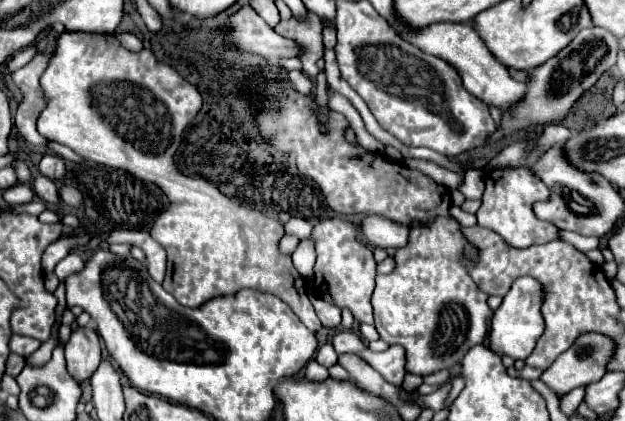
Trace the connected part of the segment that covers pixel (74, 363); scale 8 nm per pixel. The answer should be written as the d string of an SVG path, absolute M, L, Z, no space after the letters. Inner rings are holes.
M90 327L76 329L70 335L70 341L66 343L64 353L66 353L68 373L78 383L90 379L102 357L102 347L100 347L100 339L98 339L96 331Z

